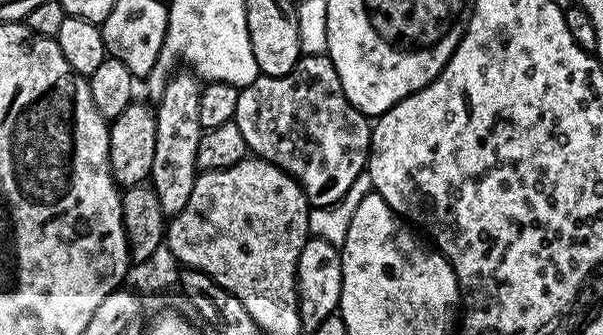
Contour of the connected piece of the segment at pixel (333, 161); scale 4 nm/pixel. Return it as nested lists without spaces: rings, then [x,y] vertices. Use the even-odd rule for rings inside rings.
[[[327,54],[304,55],[282,77],[257,75],[249,87],[240,88],[235,120],[242,137],[246,137],[249,152],[281,167],[302,189],[309,204],[315,207],[333,207],[340,202],[360,174],[368,166],[368,147],[372,144],[372,123],[346,97],[342,81]]]

